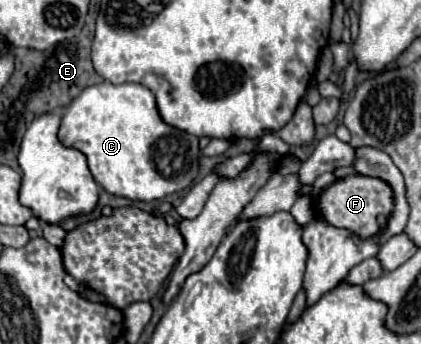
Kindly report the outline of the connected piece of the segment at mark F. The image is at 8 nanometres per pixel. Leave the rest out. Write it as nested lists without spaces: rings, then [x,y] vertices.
[[[354,174],[354,176],[340,178],[334,184],[330,184],[326,190],[322,190],[322,194],[318,194],[314,198],[314,210],[316,210],[316,218],[322,218],[322,222],[330,222],[330,226],[346,228],[346,230],[350,230],[350,234],[354,234],[362,240],[368,240],[382,230],[378,216],[380,214],[386,218],[392,216],[394,190],[382,178]]]

